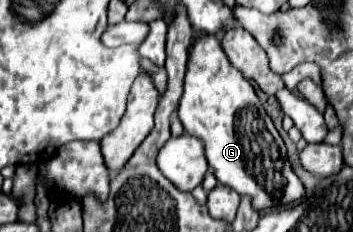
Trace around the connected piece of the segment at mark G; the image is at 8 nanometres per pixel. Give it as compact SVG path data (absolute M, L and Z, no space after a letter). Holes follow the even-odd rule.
M200 34L190 48L178 116L186 134L202 140L208 166L214 170L216 180L222 186L236 190L240 196L250 196L254 210L262 212L266 208L290 206L306 196L306 188L290 166L286 146L278 130L264 112L252 84L234 66L230 66L216 36ZM242 110L244 132L236 132L238 114Z

